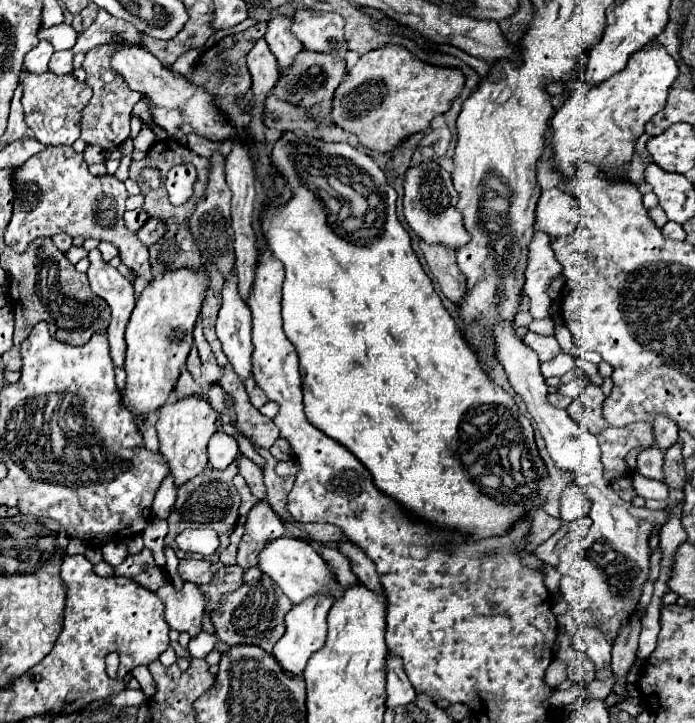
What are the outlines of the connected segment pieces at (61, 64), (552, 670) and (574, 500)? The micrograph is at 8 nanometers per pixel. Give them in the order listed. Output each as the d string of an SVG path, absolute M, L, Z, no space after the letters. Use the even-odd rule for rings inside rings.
M72 50L54 52L52 58L50 58L50 70L52 70L54 74L72 74L72 72L74 72L72 58L74 58L74 52L72 52Z
M552 660L552 664L546 668L546 676L544 676L544 682L546 686L550 688L556 688L560 682L566 680L566 666L560 664L558 660Z
M576 484L566 486L566 490L562 492L560 504L562 504L562 508L560 508L562 522L572 522L588 512L588 500L582 496L582 492L578 492Z

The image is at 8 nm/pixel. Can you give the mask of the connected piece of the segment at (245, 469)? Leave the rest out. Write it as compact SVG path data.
M246 456L238 458L238 470L246 478L246 482L250 486L250 492L256 498L256 502L266 500L266 488L264 488L264 480L262 480L262 470L252 460L248 460Z

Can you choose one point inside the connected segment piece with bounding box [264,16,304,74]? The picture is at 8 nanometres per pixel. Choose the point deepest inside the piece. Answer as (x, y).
(284, 46)

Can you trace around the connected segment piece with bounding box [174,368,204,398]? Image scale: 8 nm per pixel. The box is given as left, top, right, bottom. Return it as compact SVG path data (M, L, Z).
M182 368L178 382L176 382L176 398L184 398L184 396L204 396L202 386L198 382L194 382L194 378L190 376L190 372L186 368Z

